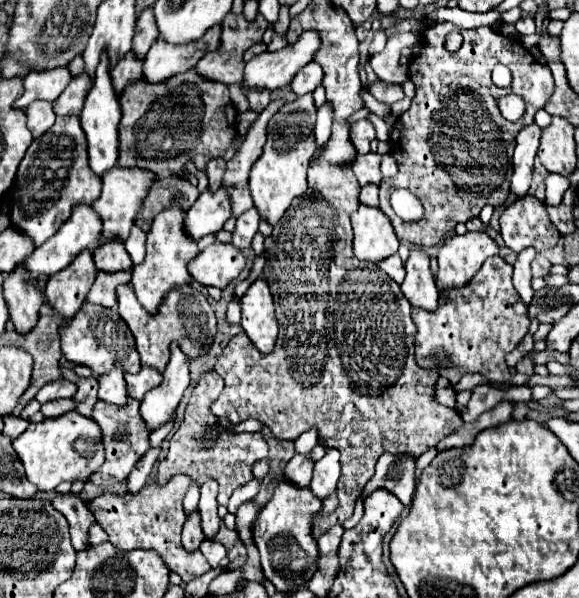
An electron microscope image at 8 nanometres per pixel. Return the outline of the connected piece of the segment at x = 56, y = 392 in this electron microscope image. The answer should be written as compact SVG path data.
M58 379L58 381L52 381L52 383L44 385L44 389L38 391L36 401L38 403L48 403L48 401L54 401L54 399L74 397L74 395L76 395L76 383L66 381L66 379Z

